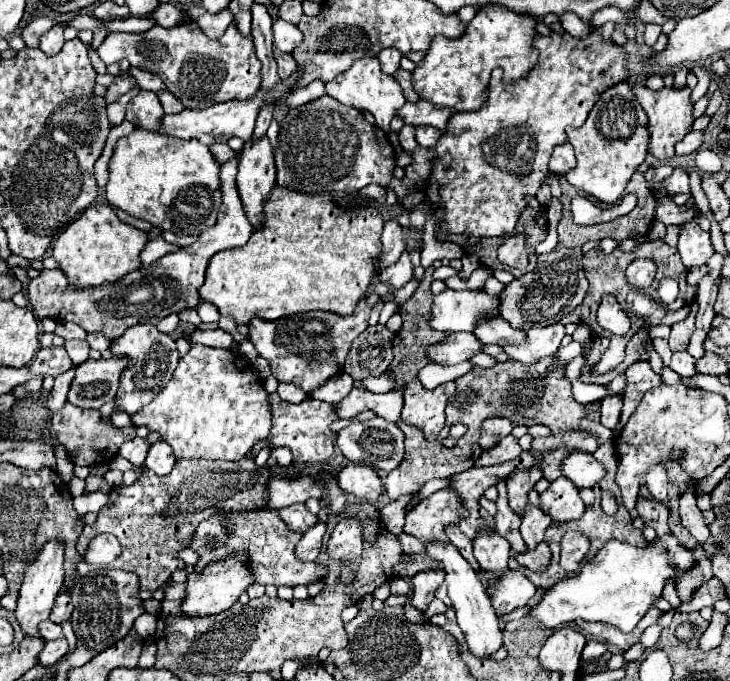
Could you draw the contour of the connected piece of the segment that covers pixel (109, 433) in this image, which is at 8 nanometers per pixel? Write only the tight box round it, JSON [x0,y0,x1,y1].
[52,403,136,465]

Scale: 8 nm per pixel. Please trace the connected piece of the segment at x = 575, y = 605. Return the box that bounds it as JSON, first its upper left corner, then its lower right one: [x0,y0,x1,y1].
[528,535,692,633]

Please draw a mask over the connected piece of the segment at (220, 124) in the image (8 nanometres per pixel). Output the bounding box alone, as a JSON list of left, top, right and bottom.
[160,93,266,145]

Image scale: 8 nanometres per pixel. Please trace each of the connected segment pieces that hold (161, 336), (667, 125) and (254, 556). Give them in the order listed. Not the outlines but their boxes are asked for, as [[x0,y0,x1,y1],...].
[[110,323,180,415],[634,87,694,159],[190,509,326,585]]

